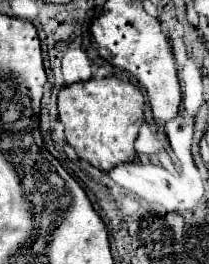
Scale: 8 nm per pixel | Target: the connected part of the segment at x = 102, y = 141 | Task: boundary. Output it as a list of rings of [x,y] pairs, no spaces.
[[[117,77],[79,81],[59,91],[57,107],[59,119],[65,125],[65,139],[81,159],[101,171],[111,171],[115,165],[135,159],[133,143],[143,123],[145,99],[133,83]]]

